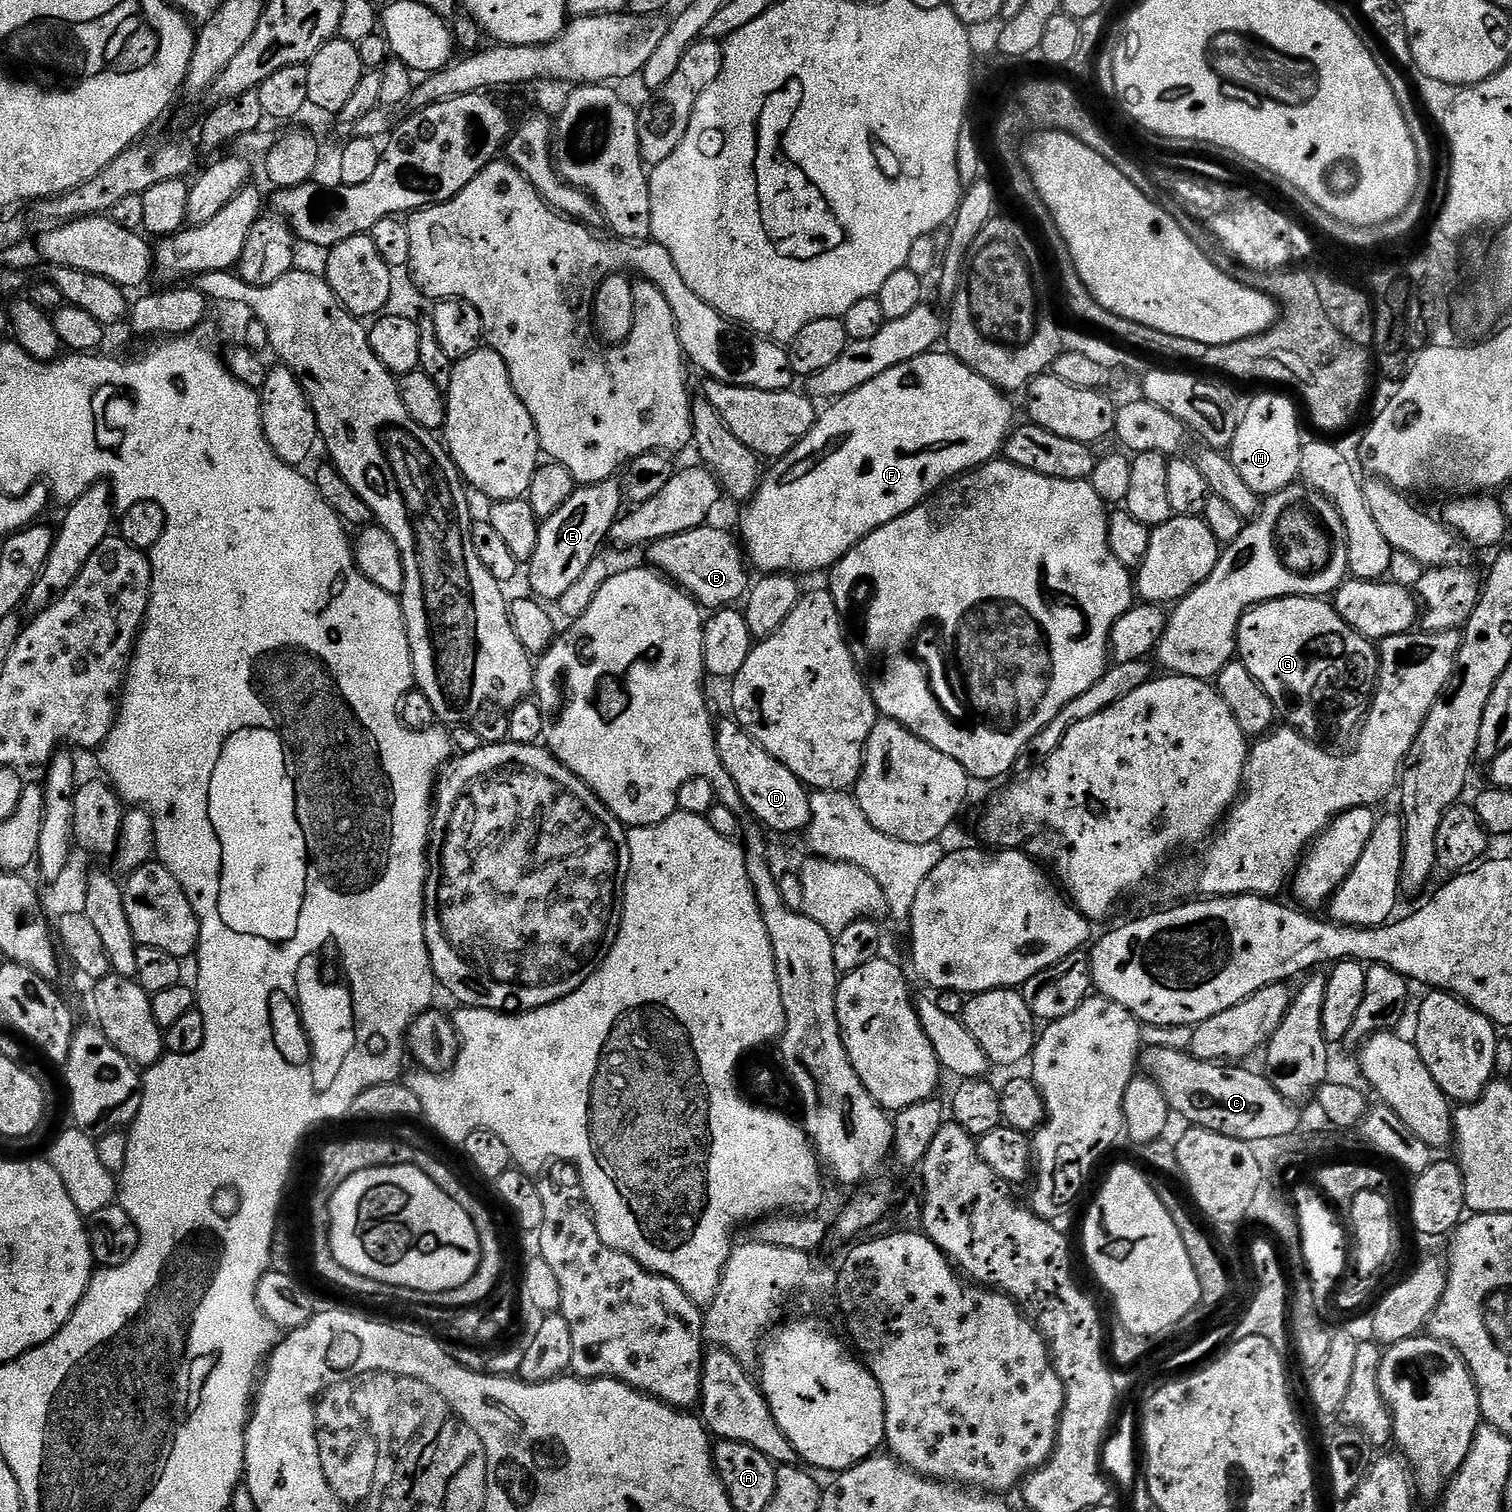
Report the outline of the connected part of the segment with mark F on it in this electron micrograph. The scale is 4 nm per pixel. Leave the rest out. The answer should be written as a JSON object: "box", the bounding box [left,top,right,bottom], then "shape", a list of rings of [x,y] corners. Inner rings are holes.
{"box":[738,350,1014,574],"shape":[[[933,350],[924,356],[910,358],[910,362],[902,362],[902,366],[894,366],[878,374],[878,378],[866,382],[866,386],[858,386],[858,390],[831,401],[825,407],[828,409],[825,412],[823,409],[817,415],[816,424],[802,438],[802,442],[798,442],[798,446],[794,446],[794,450],[790,450],[785,456],[779,457],[773,463],[776,465],[761,475],[758,490],[751,500],[747,501],[745,508],[748,509],[740,520],[738,536],[751,567],[761,568],[759,571],[764,574],[801,574],[800,572],[820,572],[823,568],[824,571],[831,569],[832,565],[837,564],[854,545],[862,542],[862,538],[874,534],[874,530],[886,526],[886,522],[894,522],[894,518],[914,510],[914,506],[928,499],[937,488],[956,479],[957,476],[971,472],[973,468],[987,464],[989,460],[997,459],[1001,455],[1008,433],[1014,427],[1012,404],[1008,400],[1011,399],[999,388],[986,382],[986,378],[974,374],[970,366],[966,366],[955,356],[944,350]]]}

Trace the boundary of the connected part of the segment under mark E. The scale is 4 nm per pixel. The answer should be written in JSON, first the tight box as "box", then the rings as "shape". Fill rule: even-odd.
{"box":[526,479,623,601],"shape":[[[617,479],[577,487],[554,514],[541,521],[538,543],[526,564],[529,591],[543,601],[559,601],[584,573],[591,560],[597,557],[598,548],[602,540],[609,537],[612,526],[621,515],[622,506],[623,487]]]}

